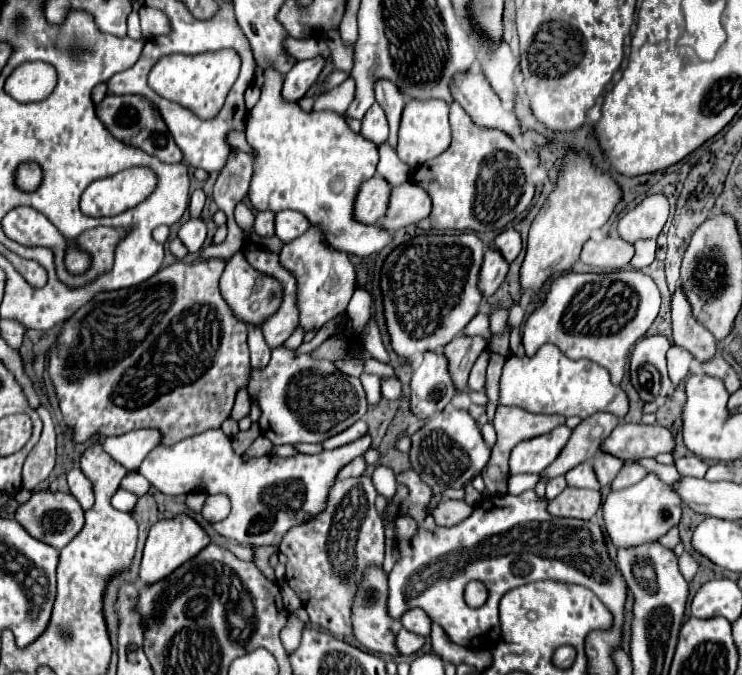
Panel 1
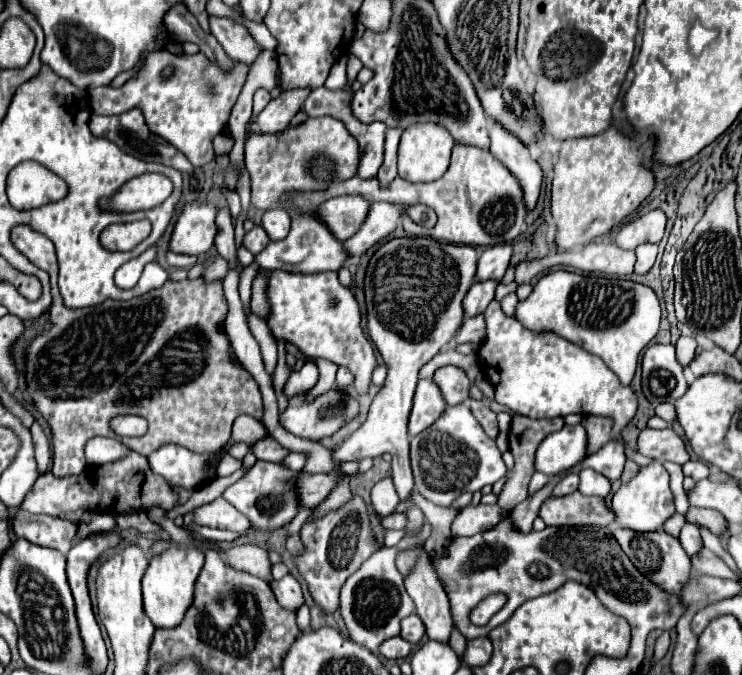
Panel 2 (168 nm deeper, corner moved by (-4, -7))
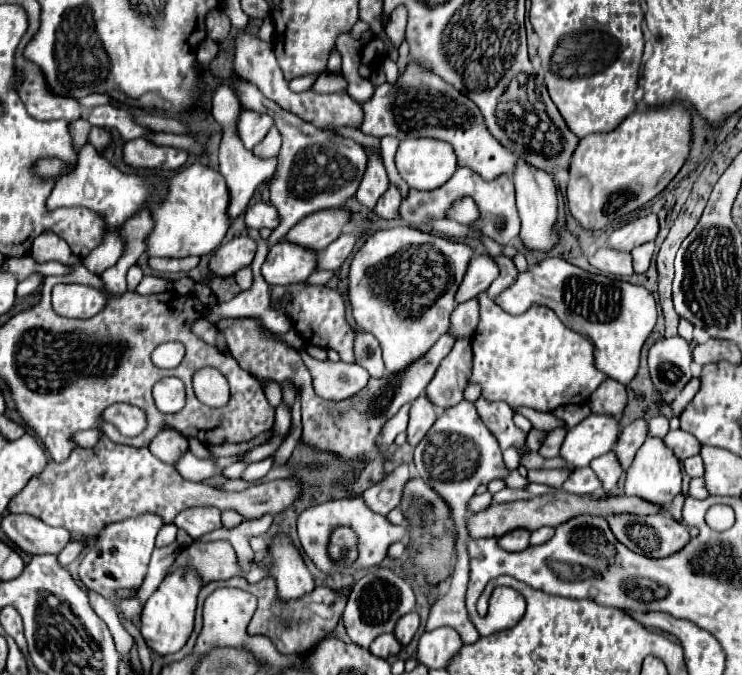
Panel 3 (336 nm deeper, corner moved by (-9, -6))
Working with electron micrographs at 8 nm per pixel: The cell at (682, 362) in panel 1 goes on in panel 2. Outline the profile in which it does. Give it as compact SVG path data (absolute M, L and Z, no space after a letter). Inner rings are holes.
M682 334L680 340L676 342L676 358L680 360L682 368L688 368L688 364L696 356L696 340L690 334Z

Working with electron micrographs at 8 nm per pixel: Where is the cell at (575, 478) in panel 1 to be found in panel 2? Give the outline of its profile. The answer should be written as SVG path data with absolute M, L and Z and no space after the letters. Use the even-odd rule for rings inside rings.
M584 468L584 470L580 470L578 492L586 494L586 496L606 496L610 492L610 480L590 468Z

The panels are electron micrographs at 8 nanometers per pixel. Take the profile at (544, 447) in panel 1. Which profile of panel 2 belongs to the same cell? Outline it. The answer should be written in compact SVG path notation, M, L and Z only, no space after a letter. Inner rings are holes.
M564 426L560 432L546 436L536 450L534 468L536 472L556 476L562 470L572 468L584 458L586 452L586 430L578 426Z

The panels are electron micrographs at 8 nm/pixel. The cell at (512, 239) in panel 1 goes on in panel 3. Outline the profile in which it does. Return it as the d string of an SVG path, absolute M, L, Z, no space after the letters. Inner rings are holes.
M479 255L469 261L465 279L461 281L461 287L457 289L455 303L463 303L473 299L479 291L487 291L491 281L499 275L497 263L489 255Z

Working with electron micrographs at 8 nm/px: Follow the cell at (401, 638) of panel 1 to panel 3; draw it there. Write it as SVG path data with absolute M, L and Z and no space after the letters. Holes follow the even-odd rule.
M385 633L385 635L379 635L377 639L373 639L373 643L369 645L369 651L371 651L371 655L379 655L379 657L387 659L401 651L401 643L395 639L393 633Z

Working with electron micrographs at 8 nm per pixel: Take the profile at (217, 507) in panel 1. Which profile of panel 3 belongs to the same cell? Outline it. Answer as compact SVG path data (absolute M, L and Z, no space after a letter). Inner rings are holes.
M193 507L181 511L173 523L179 529L185 529L193 539L197 539L213 529L219 529L221 517L219 517L219 509L215 507Z

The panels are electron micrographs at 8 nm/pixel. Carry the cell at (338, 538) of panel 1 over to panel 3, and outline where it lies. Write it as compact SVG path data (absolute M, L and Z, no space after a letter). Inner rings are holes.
M339 527L333 531L329 553L341 563L351 563L357 557L357 539L349 527Z

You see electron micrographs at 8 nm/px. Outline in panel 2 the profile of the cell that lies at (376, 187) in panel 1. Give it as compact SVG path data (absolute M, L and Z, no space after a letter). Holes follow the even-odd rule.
M344 194L320 204L318 212L328 228L332 228L336 238L346 242L360 230L360 224L366 220L370 206L370 200L364 200L364 196Z

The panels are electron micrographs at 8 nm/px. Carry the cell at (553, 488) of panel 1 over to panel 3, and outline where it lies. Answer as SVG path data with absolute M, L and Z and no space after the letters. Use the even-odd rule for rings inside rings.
M581 467L571 473L571 477L563 483L563 491L573 495L593 495L601 491L601 481L593 473L591 467Z

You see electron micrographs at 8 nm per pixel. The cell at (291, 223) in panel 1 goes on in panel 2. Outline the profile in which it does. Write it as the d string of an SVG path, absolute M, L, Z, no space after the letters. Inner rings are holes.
M274 210L274 212L264 212L262 226L268 232L270 240L284 240L290 232L290 216L284 210Z

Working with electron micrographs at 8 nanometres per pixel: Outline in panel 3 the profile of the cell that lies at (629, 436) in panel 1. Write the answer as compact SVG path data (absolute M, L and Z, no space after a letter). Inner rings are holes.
M681 429L669 431L665 437L665 445L675 451L679 461L685 461L687 457L699 455L699 451L701 451L701 443L693 435L689 435L687 431L681 431Z

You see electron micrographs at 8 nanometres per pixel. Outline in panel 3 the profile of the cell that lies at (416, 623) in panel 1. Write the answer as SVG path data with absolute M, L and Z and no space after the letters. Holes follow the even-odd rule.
M411 611L409 615L403 615L399 621L397 621L397 627L393 631L393 635L397 637L397 641L401 645L409 645L409 641L413 639L413 635L417 633L419 629L419 615L415 611Z

